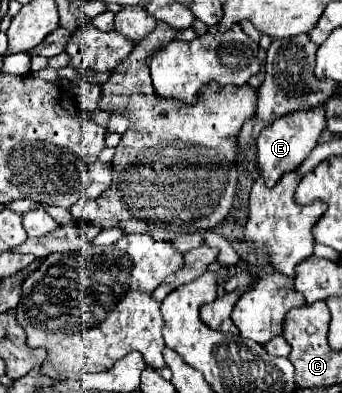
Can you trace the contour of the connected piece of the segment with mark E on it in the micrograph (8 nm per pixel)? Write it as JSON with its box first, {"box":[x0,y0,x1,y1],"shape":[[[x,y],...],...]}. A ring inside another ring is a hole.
{"box":[256,105,326,187],"shape":[[[320,105],[308,111],[292,111],[260,131],[260,137],[256,141],[256,165],[266,187],[274,187],[284,173],[294,171],[308,157],[308,153],[316,147],[316,141],[324,127],[326,127],[326,117]]]}

